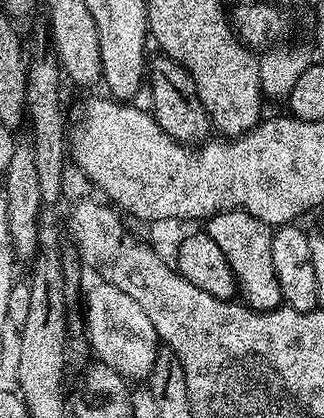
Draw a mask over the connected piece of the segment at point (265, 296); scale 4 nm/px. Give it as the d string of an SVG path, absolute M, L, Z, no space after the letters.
M232 209L226 213L216 213L208 218L207 232L227 255L231 271L237 280L239 297L250 309L278 308L282 304L279 279L275 279L275 262L271 259L271 239L273 229L267 223L255 219L243 209Z

